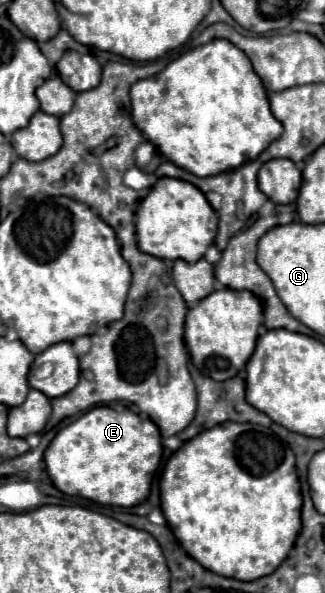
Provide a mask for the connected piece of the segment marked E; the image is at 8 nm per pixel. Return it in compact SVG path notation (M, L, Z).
M96 406L62 428L44 452L46 472L52 484L70 496L82 496L106 506L130 508L146 500L150 480L162 458L162 442L156 424L130 410Z

